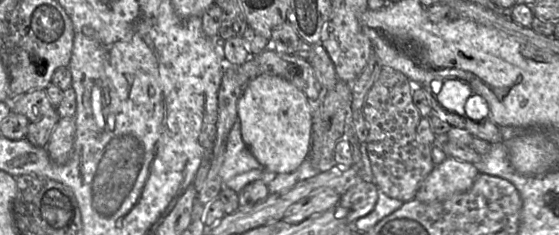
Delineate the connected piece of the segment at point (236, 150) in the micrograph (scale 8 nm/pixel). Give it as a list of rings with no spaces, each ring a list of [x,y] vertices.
[[[237,118],[232,129],[229,132],[225,157],[220,169],[220,176],[225,182],[237,174],[250,171],[252,169],[261,169],[263,166],[254,157],[249,147],[242,139],[241,123]]]

